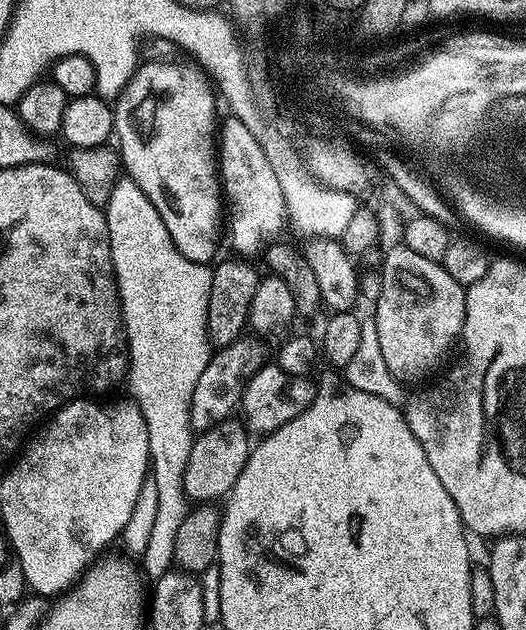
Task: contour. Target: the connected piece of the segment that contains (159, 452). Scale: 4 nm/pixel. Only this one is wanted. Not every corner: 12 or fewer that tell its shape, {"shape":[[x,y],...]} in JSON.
{"shape":[[131,180],[106,207],[131,401],[173,569],[190,499],[190,402],[214,353],[211,269],[186,260]]}

